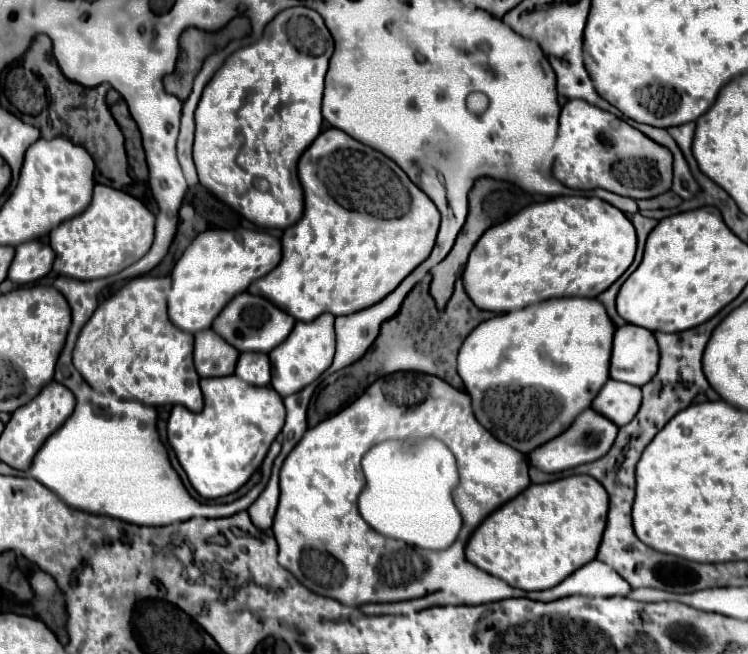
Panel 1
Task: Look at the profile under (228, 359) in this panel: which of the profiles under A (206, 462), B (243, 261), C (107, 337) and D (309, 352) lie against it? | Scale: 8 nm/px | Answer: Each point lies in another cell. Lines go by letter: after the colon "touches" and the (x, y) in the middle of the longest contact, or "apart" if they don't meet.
A: touches (217, 376)
B: touches (202, 329)
C: touches (193, 357)
D: apart

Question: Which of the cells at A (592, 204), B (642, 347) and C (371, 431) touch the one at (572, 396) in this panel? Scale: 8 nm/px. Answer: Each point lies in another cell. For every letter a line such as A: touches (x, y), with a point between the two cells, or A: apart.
A: touches (525, 306)
B: touches (611, 353)
C: touches (489, 430)

